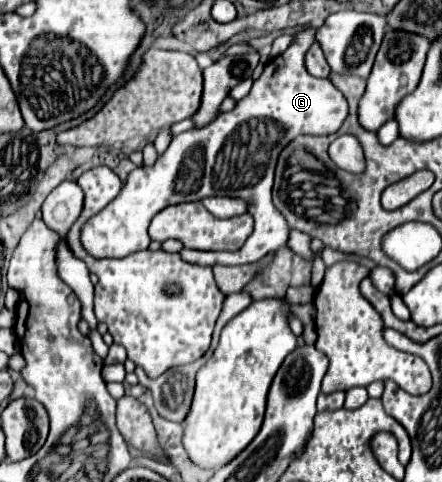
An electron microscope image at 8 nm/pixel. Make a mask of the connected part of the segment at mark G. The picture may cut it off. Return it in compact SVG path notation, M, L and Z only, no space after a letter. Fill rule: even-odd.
M305 27L293 35L293 43L271 59L261 77L253 83L247 97L237 101L233 111L221 113L203 129L191 129L171 139L167 151L153 167L137 167L125 181L119 197L101 213L91 217L83 231L81 243L93 257L125 257L147 249L149 221L167 205L201 201L205 197L241 197L249 201L247 213L255 219L255 229L245 245L235 253L205 253L183 249L179 255L189 263L201 265L243 265L259 261L263 255L287 245L289 229L283 215L271 203L275 163L285 145L297 135L331 135L343 125L349 105L345 95L329 81L313 77L305 67L305 53L315 41L317 27Z

